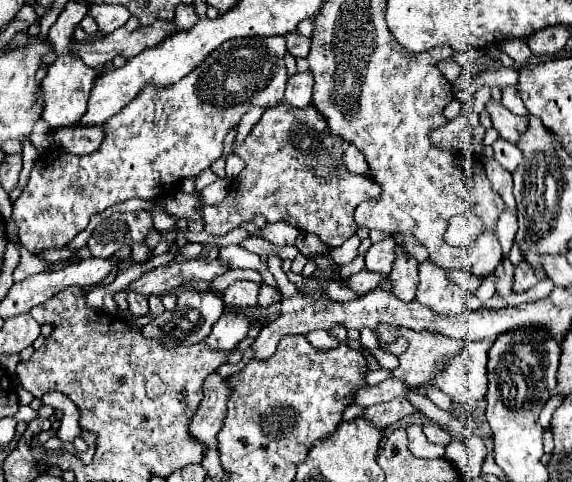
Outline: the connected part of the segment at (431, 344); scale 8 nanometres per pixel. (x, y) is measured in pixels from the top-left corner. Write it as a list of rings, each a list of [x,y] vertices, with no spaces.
[[[379,326],[377,328],[377,338],[379,342],[393,342],[393,338],[399,338],[399,336],[407,336],[407,342],[409,342],[409,348],[399,356],[399,368],[393,370],[393,376],[399,378],[399,380],[405,380],[409,386],[421,386],[425,384],[427,380],[431,380],[439,370],[447,368],[451,364],[453,358],[459,356],[459,352],[471,344],[471,340],[457,340],[457,338],[449,338],[449,336],[443,336],[443,334],[435,334],[435,332],[429,332],[429,330],[409,330],[409,328],[393,328],[393,326]]]

